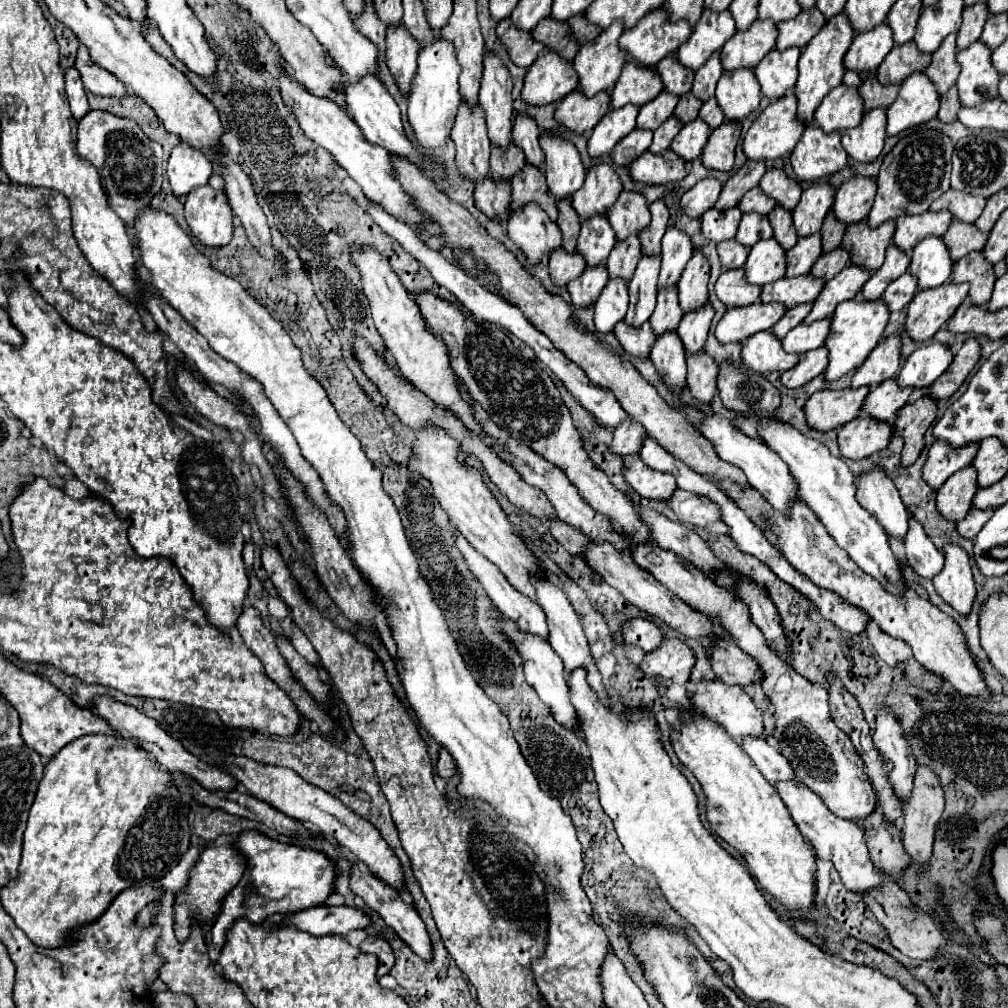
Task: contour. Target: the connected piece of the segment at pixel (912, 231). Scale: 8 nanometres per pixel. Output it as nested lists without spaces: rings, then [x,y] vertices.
[[[948,210],[940,212],[924,212],[916,216],[900,216],[896,220],[896,234],[894,234],[894,246],[898,246],[902,252],[910,254],[916,242],[920,238],[926,238],[928,234],[936,234],[938,238],[944,236],[952,222],[952,214]]]

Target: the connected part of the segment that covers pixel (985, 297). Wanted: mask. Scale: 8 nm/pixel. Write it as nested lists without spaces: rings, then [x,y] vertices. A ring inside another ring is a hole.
[[[970,252],[964,258],[960,258],[958,262],[954,262],[950,282],[952,284],[968,282],[970,284],[970,292],[968,292],[970,302],[974,306],[986,306],[992,296],[996,278],[992,274],[992,266],[984,260],[984,256],[980,252]]]

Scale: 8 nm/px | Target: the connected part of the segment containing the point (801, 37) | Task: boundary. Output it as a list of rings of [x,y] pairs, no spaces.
[[[818,8],[804,10],[796,18],[780,22],[778,24],[778,40],[776,40],[776,50],[786,50],[786,48],[804,48],[812,36],[818,34],[824,26],[824,16],[818,12]]]

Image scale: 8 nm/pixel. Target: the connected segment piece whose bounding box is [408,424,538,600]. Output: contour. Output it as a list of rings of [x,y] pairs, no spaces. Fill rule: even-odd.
[[[424,426],[416,432],[416,440],[412,442],[412,454],[408,458],[408,472],[414,476],[422,476],[434,488],[434,496],[440,506],[450,516],[450,522],[460,530],[460,534],[490,562],[494,562],[506,580],[520,590],[522,594],[536,600],[534,586],[530,582],[530,572],[536,572],[536,560],[526,544],[512,534],[512,526],[498,504],[496,496],[482,480],[482,472],[468,466],[464,454],[460,454],[460,442],[454,442],[448,432],[440,430],[438,426]]]

